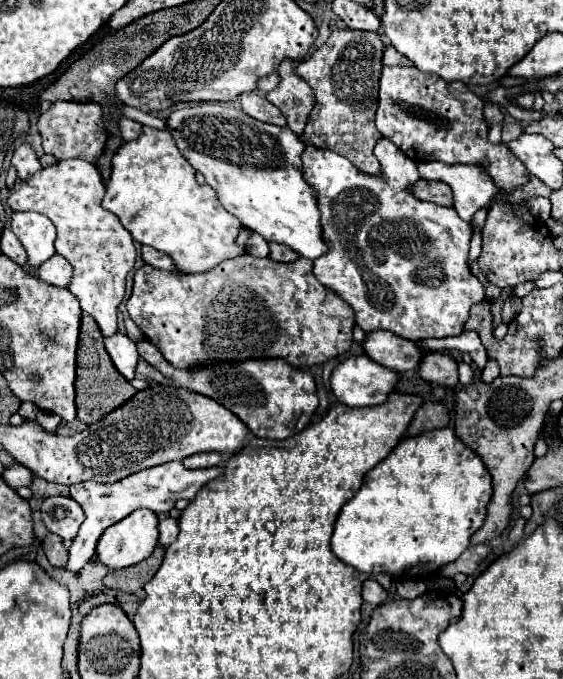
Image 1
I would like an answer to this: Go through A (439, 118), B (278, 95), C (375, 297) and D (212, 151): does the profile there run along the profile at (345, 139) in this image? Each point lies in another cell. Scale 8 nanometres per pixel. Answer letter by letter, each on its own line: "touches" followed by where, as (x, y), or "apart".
A: touches (377, 103)
B: touches (311, 92)
C: touches (351, 161)
D: touches (302, 140)

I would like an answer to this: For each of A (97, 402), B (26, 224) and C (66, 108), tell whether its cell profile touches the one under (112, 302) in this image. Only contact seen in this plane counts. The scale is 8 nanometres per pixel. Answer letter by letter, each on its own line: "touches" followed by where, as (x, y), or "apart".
A: touches (96, 323)
B: touches (48, 219)
C: touches (80, 159)

